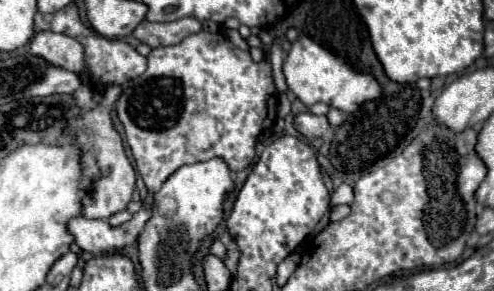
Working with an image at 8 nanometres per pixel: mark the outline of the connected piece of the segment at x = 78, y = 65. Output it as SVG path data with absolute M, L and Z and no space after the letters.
M41 31L31 41L31 53L41 55L49 63L63 67L67 71L73 71L77 75L83 73L83 83L91 85L91 79L87 77L89 71L85 65L85 49L77 39L65 33Z

